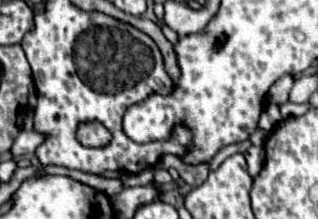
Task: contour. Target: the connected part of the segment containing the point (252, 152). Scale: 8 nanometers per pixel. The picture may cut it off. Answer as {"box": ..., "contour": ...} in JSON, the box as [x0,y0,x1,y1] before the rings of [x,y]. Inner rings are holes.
{"box":[245,147,263,175],"contour":[[[249,147],[245,151],[245,159],[247,159],[247,165],[249,165],[249,175],[257,175],[263,167],[263,149],[261,147]]]}

